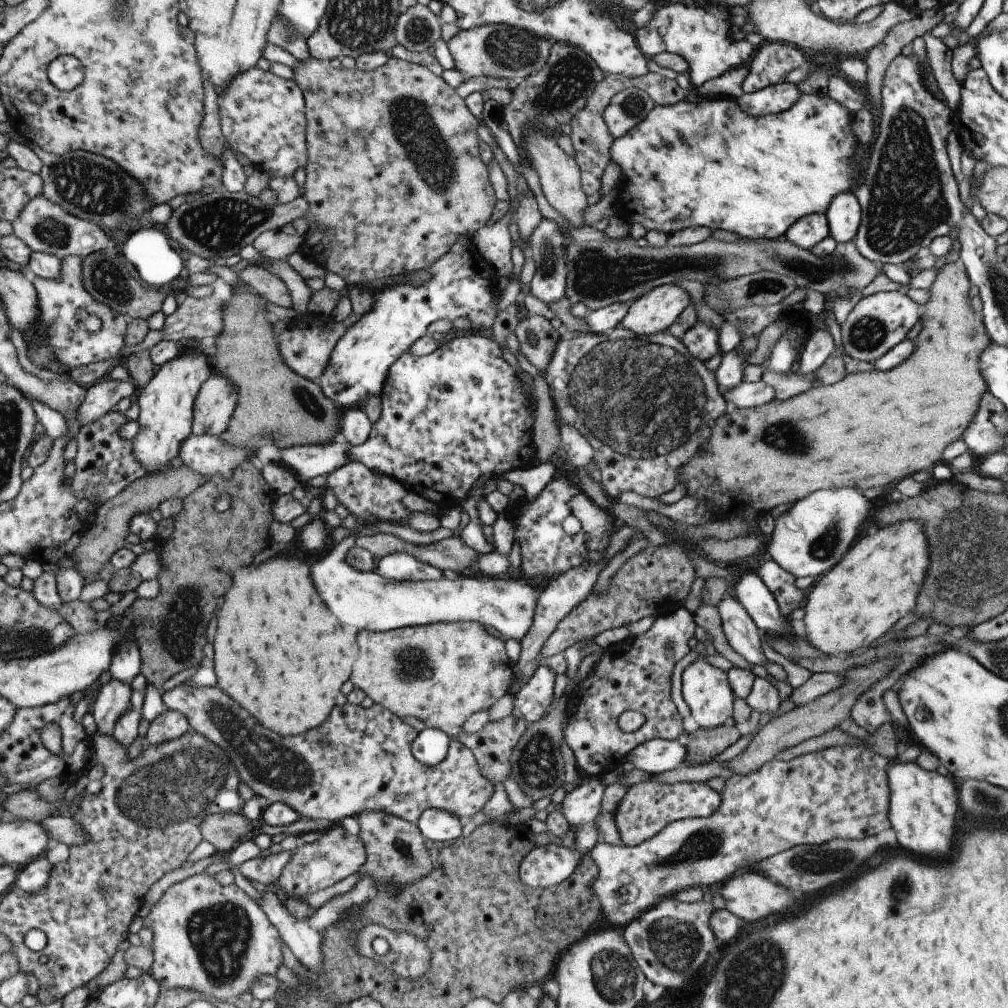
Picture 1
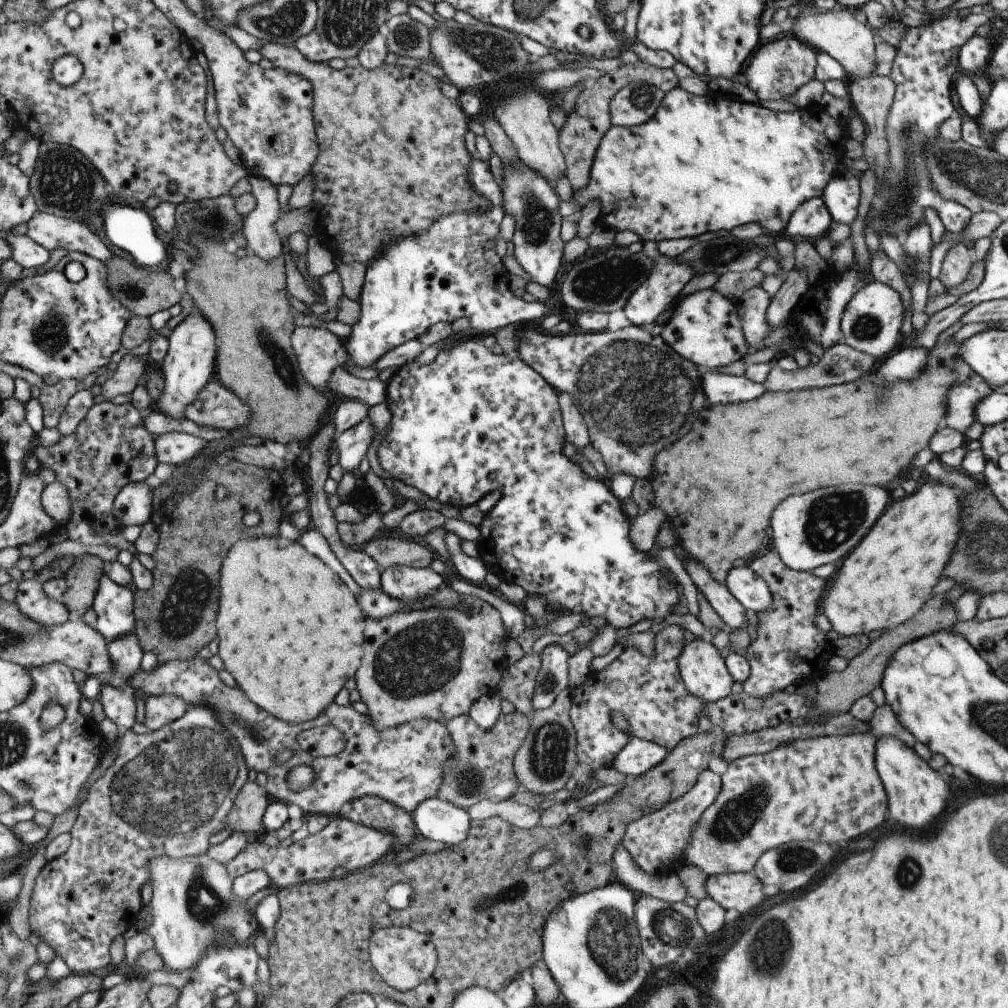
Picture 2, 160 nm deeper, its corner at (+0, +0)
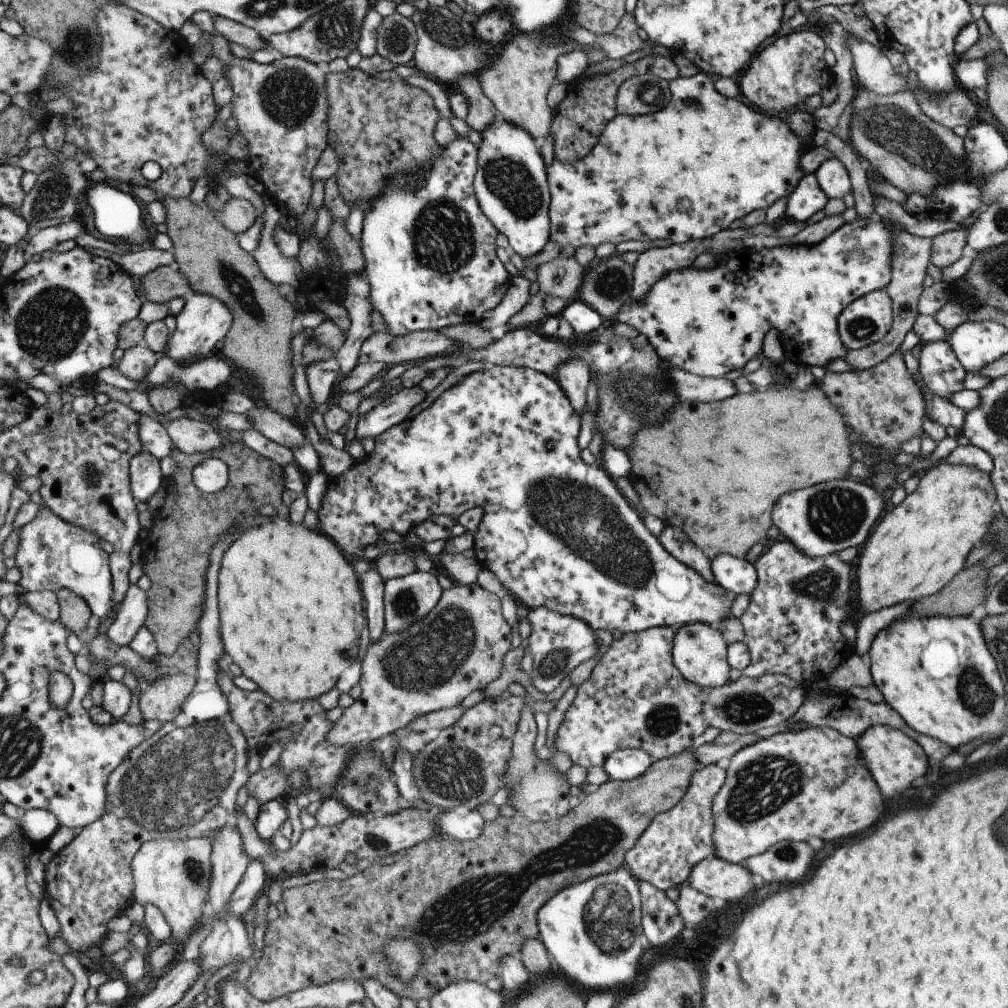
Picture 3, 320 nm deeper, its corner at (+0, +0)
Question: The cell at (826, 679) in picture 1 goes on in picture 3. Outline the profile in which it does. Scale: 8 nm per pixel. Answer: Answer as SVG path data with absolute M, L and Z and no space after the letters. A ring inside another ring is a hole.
M652 627L639 633L625 633L609 644L603 656L595 662L589 678L577 687L571 705L565 710L563 720L555 734L555 746L569 756L574 765L585 769L602 767L605 758L617 750L637 748L651 758L663 759L676 756L690 748L695 738L707 727L722 732L751 735L761 728L775 728L795 715L804 702L805 687L798 686L787 676L763 674L761 678L739 676L735 682L727 682L717 688L701 688L684 680L674 668L671 659L674 630L671 627Z

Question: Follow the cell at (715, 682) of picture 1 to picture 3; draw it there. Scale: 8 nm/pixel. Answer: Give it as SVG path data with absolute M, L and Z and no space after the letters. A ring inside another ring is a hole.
M700 622L686 623L674 632L671 659L679 675L691 684L701 688L717 688L725 686L730 670L726 660L726 644L720 632L714 626Z

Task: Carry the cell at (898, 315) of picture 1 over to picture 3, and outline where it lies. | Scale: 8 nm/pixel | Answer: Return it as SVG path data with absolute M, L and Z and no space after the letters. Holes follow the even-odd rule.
M884 289L853 300L836 318L838 336L847 350L858 350L878 342L891 327L891 300Z

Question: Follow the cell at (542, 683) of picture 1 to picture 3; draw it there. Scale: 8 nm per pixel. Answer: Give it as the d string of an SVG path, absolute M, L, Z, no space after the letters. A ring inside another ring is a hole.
M539 607L527 614L527 622L531 624L531 636L527 639L525 650L530 652L533 661L530 679L541 694L552 692L574 668L597 654L599 640L593 635L593 630L577 618Z

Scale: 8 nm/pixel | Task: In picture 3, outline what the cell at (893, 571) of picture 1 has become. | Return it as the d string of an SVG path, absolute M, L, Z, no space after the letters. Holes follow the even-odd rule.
M944 461L933 464L923 474L913 494L906 494L901 504L893 506L880 518L867 542L863 544L861 556L857 560L857 596L861 610L873 612L903 600L919 600L941 590L962 570L969 550L979 545L996 515L995 490L991 486L988 472Z

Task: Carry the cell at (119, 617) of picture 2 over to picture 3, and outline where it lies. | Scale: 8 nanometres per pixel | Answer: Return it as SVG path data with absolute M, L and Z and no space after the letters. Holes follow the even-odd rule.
M46 504L40 506L37 516L28 524L22 526L20 543L16 553L16 566L23 570L22 582L17 583L18 594L24 595L39 590L58 592L66 589L79 594L91 606L93 615L99 617L100 622L107 622L111 614L117 614L120 607L115 606L114 574L110 566L110 554L107 554L99 542L101 538L78 524L67 522L55 512L51 512Z

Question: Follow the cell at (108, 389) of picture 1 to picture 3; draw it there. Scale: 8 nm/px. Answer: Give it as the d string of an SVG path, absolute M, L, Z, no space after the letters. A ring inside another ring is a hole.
M143 342L142 345L129 348L124 352L118 367L126 378L143 382L157 365L158 360L159 356Z

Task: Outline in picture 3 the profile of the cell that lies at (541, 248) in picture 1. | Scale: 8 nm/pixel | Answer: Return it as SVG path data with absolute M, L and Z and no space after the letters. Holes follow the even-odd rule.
M496 119L478 132L481 142L477 148L477 172L473 178L473 190L479 210L501 233L513 251L525 260L541 252L549 241L549 188L546 166L537 154L533 138L519 126Z

